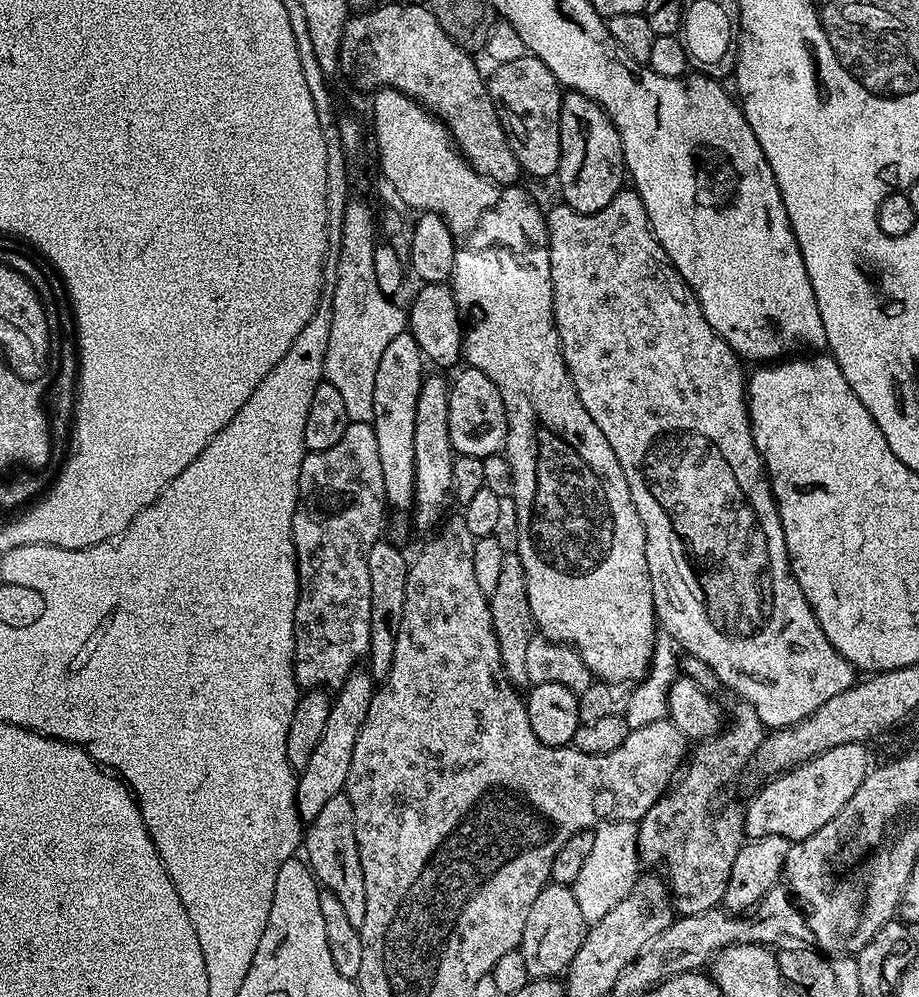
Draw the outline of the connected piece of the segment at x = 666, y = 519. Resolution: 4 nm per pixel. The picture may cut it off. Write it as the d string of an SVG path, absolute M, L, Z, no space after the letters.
M622 190L618 195L610 201L608 205L602 210L597 212L576 212L573 208L568 207L567 204L560 202L557 203L557 208L547 209L546 223L548 226L548 253L550 254L550 278L552 279L552 309L554 310L554 318L556 319L556 329L558 330L558 338L560 339L560 349L564 355L564 364L568 367L568 373L572 379L572 384L576 388L578 398L582 402L582 406L586 406L586 414L590 414L590 418L594 418L594 422L598 426L598 430L602 430L602 434L606 438L606 442L610 442L610 450L614 450L614 454L618 458L618 462L622 466L622 474L626 474L626 486L630 486L630 498L634 502L634 506L638 510L638 518L642 522L644 527L644 533L646 534L646 562L648 563L648 569L650 570L650 582L652 583L652 590L676 590L676 588L682 588L684 584L680 582L680 578L708 578L706 584L708 584L708 590L698 590L698 596L652 596L653 598L708 598L708 604L710 604L710 616L712 616L712 622L720 628L720 634L718 634L718 644L698 644L698 636L688 636L688 642L683 649L689 656L693 656L696 659L701 659L713 672L715 679L721 684L724 683L726 687L732 692L737 692L742 696L743 703L750 707L753 707L757 712L757 718L760 719L761 724L767 726L769 729L773 728L789 728L792 725L799 725L810 714L814 714L814 710L818 710L818 706L822 706L826 702L830 702L830 698L834 698L834 694L842 694L842 690L851 688L854 683L854 669L851 664L847 668L844 668L847 664L847 660L836 651L836 648L828 648L831 644L826 638L826 634L820 636L822 632L816 632L816 625L818 621L812 624L812 619L816 615L811 614L808 616L808 611L812 608L807 606L804 608L806 598L800 600L800 593L796 592L798 582L792 577L791 571L788 566L788 551L786 550L786 542L784 541L784 527L780 521L780 510L776 507L776 497L772 494L772 486L768 478L766 471L766 465L760 458L760 451L756 448L756 437L752 431L752 421L750 419L750 404L746 399L746 372L740 369L741 361L738 359L735 352L733 352L731 346L723 340L718 333L716 333L710 326L710 322L706 322L706 314L702 310L700 305L700 299L692 293L692 287L683 280L678 274L678 270L670 262L670 258L662 250L662 246L656 241L656 235L652 233L652 227L648 221L648 215L646 214L646 206L642 202L635 190Z

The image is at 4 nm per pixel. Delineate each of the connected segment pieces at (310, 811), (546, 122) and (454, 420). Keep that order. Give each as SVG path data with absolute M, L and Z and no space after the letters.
M353 670L339 681L340 693L335 693L332 700L330 716L321 741L314 747L313 752L306 756L308 765L304 769L302 767L299 769L294 812L295 815L300 815L304 822L318 818L322 806L326 806L330 798L339 796L345 791L350 774L350 762L354 758L354 742L358 742L358 734L362 730L362 722L366 722L366 714L370 714L370 702L374 691L371 671L363 671Z
M527 54L513 61L497 63L486 80L486 91L492 102L495 117L500 121L506 147L518 158L521 169L532 176L555 177L560 171L560 102L562 85L537 56Z
M471 366L465 369L465 372L455 373L456 381L446 392L450 445L461 456L483 458L503 453L508 442L508 415L502 394L482 370Z

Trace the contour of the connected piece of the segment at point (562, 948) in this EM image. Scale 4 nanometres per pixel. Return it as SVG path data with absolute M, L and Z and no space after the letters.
M551 882L545 884L538 898L534 898L534 906L530 906L526 930L522 934L518 949L522 958L526 958L529 977L538 980L559 977L559 972L561 975L574 958L574 954L578 954L585 931L582 909L578 906L578 898L574 898L571 887Z

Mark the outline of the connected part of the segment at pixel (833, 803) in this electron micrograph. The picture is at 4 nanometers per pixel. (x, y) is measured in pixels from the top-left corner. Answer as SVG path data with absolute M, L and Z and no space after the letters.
M843 744L813 757L808 763L801 763L783 774L769 779L753 795L744 814L743 835L752 840L764 836L781 836L795 842L810 838L826 822L830 822L854 798L858 786L868 777L870 763L864 744Z

